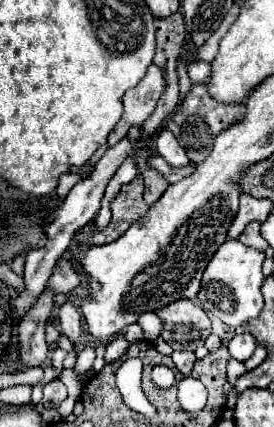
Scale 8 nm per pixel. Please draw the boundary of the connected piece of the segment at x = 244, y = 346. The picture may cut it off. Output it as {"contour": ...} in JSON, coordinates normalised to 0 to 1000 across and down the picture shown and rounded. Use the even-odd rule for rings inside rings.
{"contour":[[[891,778],[891,782],[869,782],[854,787],[839,801],[832,801],[832,820],[847,829],[847,838],[876,843],[876,848],[898,848],[927,820],[934,820],[934,796],[920,792],[920,782]]]}

